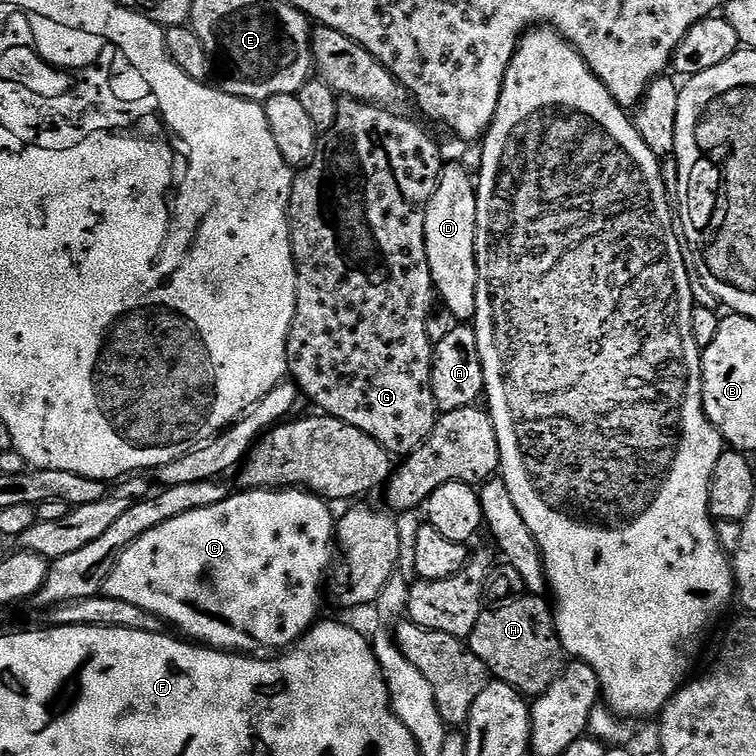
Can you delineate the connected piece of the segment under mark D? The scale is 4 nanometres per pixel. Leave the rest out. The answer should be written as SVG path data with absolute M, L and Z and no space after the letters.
M445 163L440 169L440 181L426 210L426 254L430 274L439 303L445 304L458 322L468 322L476 315L478 298L478 266L476 265L476 186L474 176L460 164Z

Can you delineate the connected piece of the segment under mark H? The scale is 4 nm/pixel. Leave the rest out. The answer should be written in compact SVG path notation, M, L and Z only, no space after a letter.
M525 594L509 604L498 604L481 612L466 643L497 681L508 683L525 697L543 695L565 670L566 653L556 629L554 608L545 597Z

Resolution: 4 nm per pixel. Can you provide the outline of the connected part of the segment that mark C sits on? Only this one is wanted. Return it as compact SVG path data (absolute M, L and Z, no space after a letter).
M258 488L255 490L240 490L230 494L218 506L206 506L202 510L190 510L190 514L182 514L182 518L170 518L170 522L162 522L162 526L154 526L138 542L134 542L118 558L114 570L106 578L102 589L103 595L118 598L122 602L131 602L133 606L142 606L142 610L150 610L165 625L177 628L175 631L181 637L201 645L218 648L222 652L235 652L237 654L260 654L263 648L268 650L287 650L296 643L300 637L307 634L308 629L317 623L320 612L320 587L325 587L326 577L334 564L334 516L327 503L312 492L298 488L282 488L269 490Z

